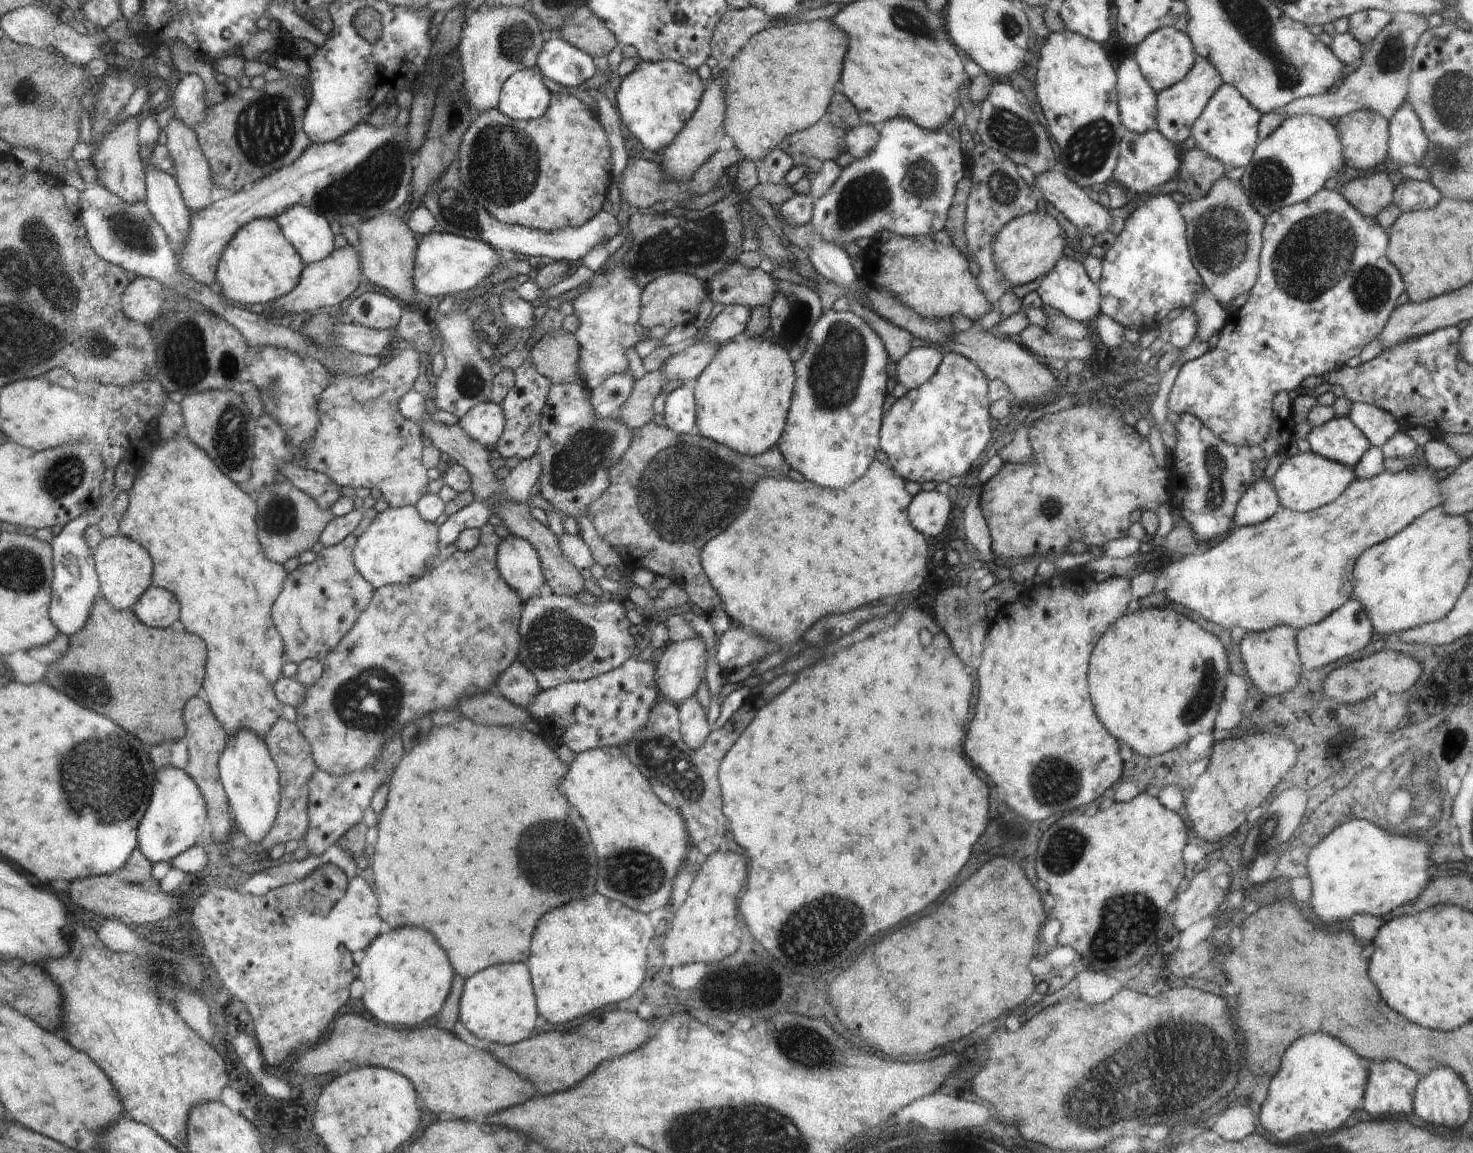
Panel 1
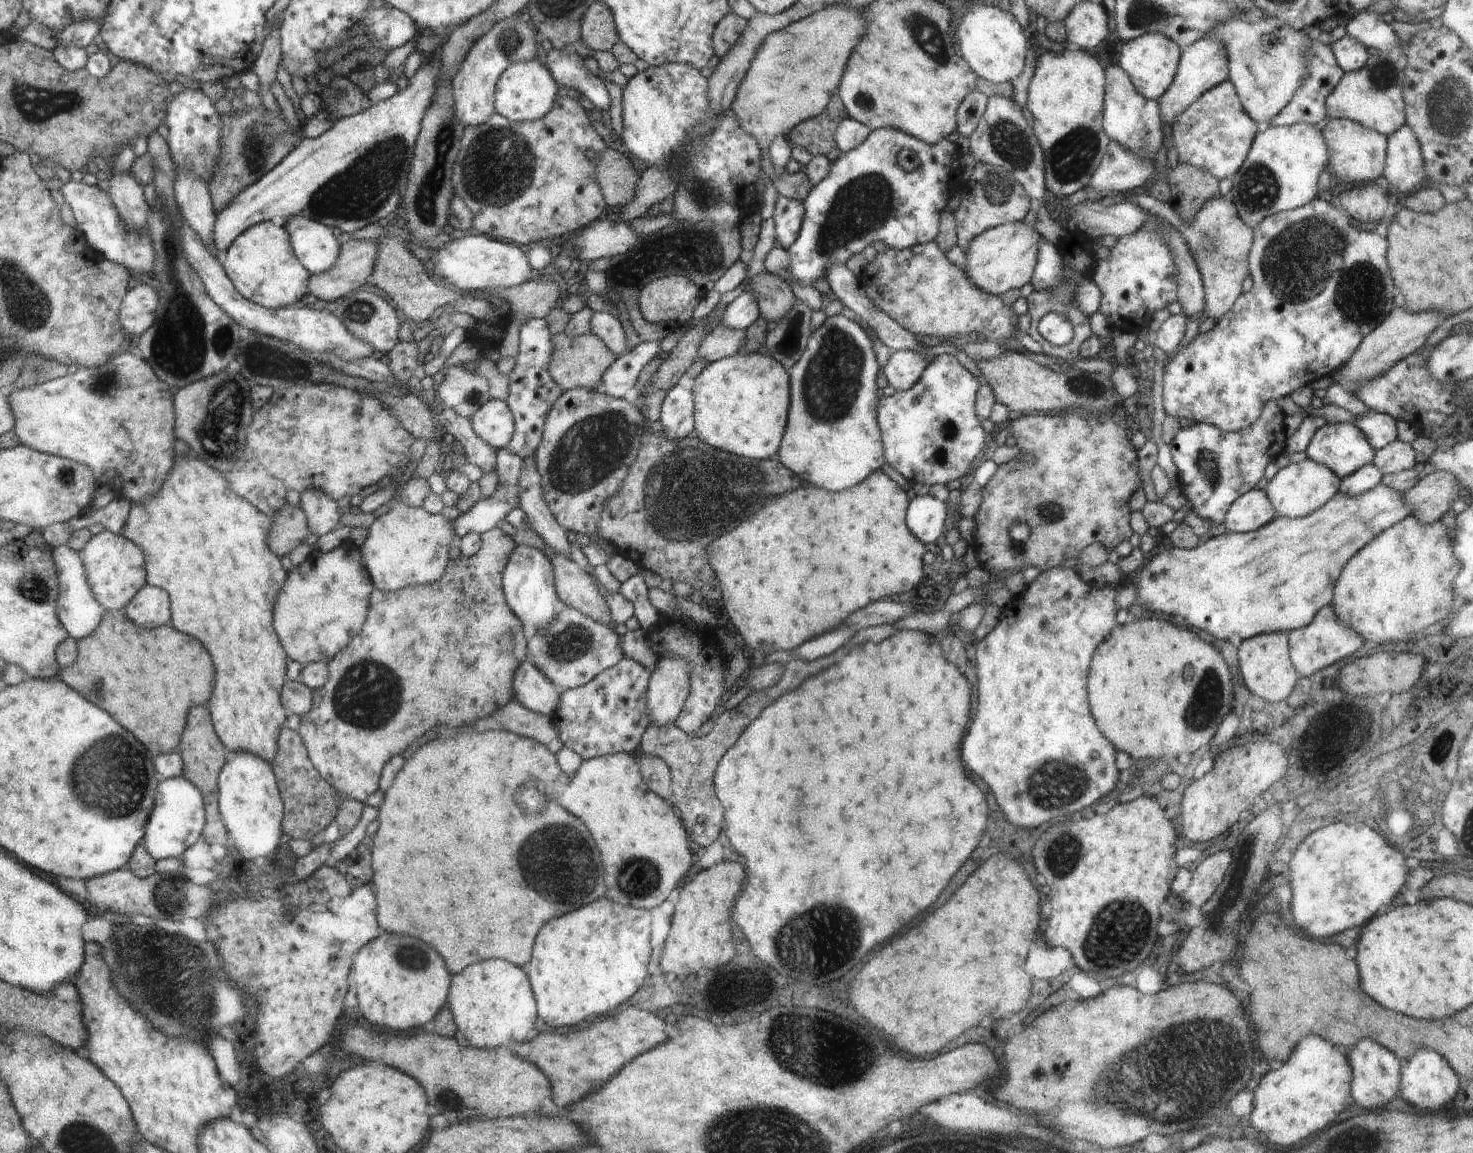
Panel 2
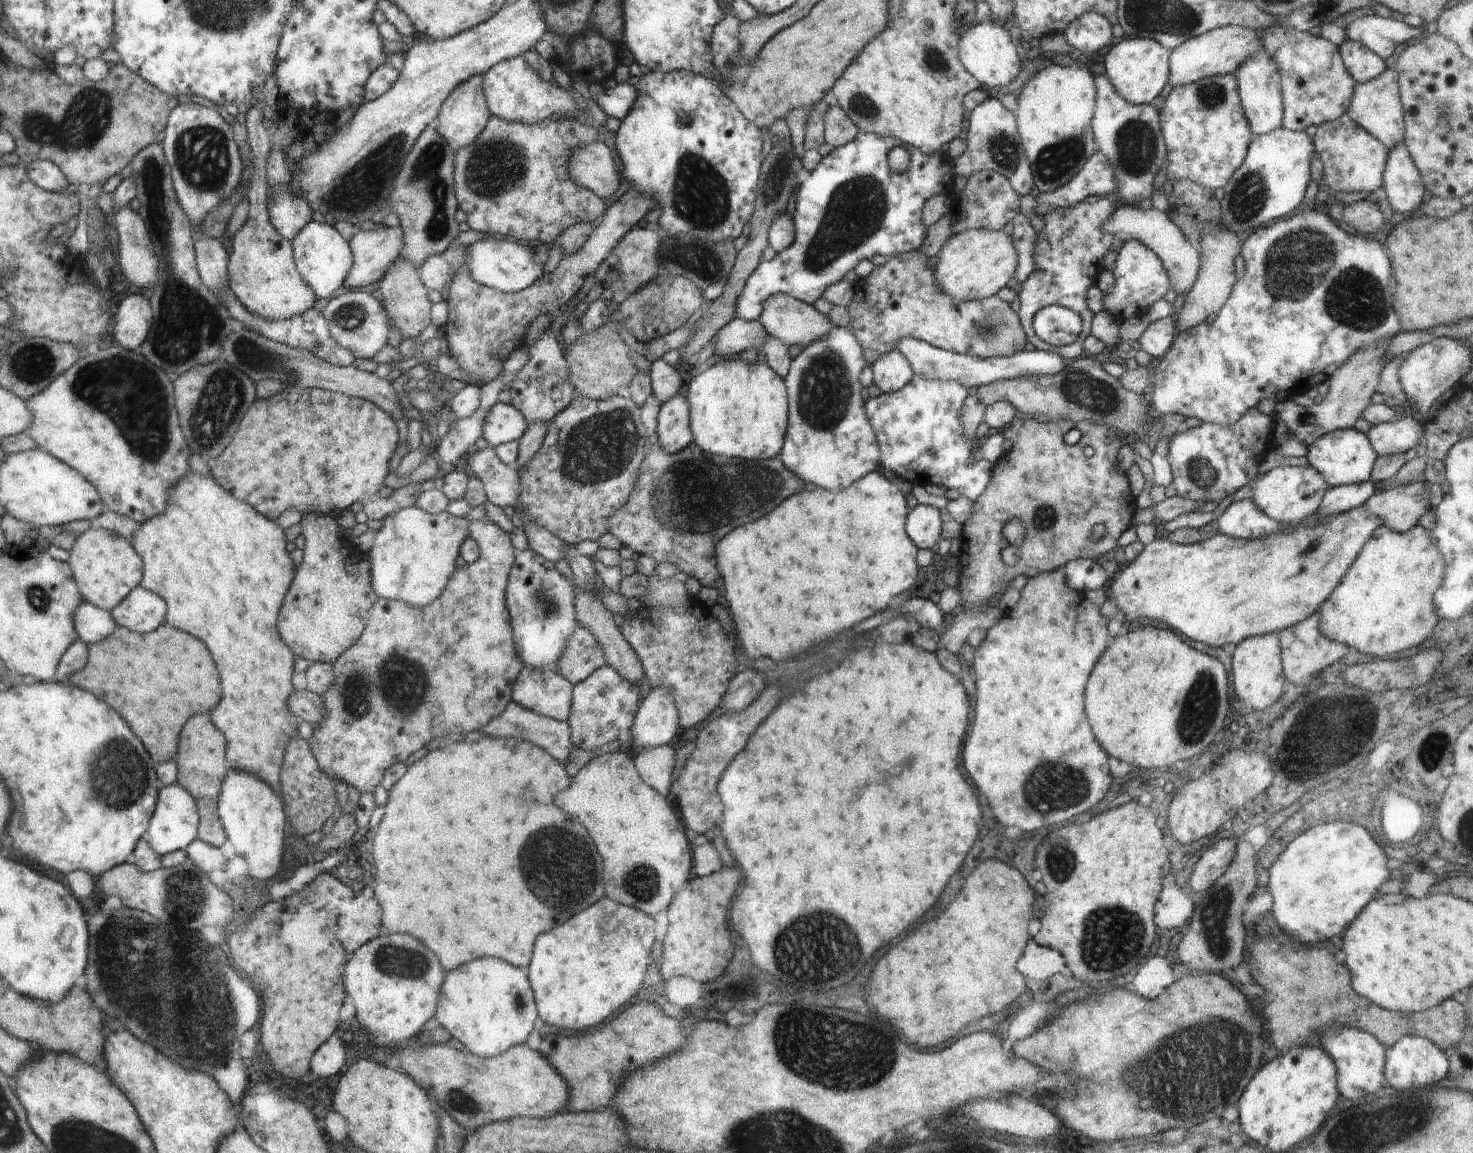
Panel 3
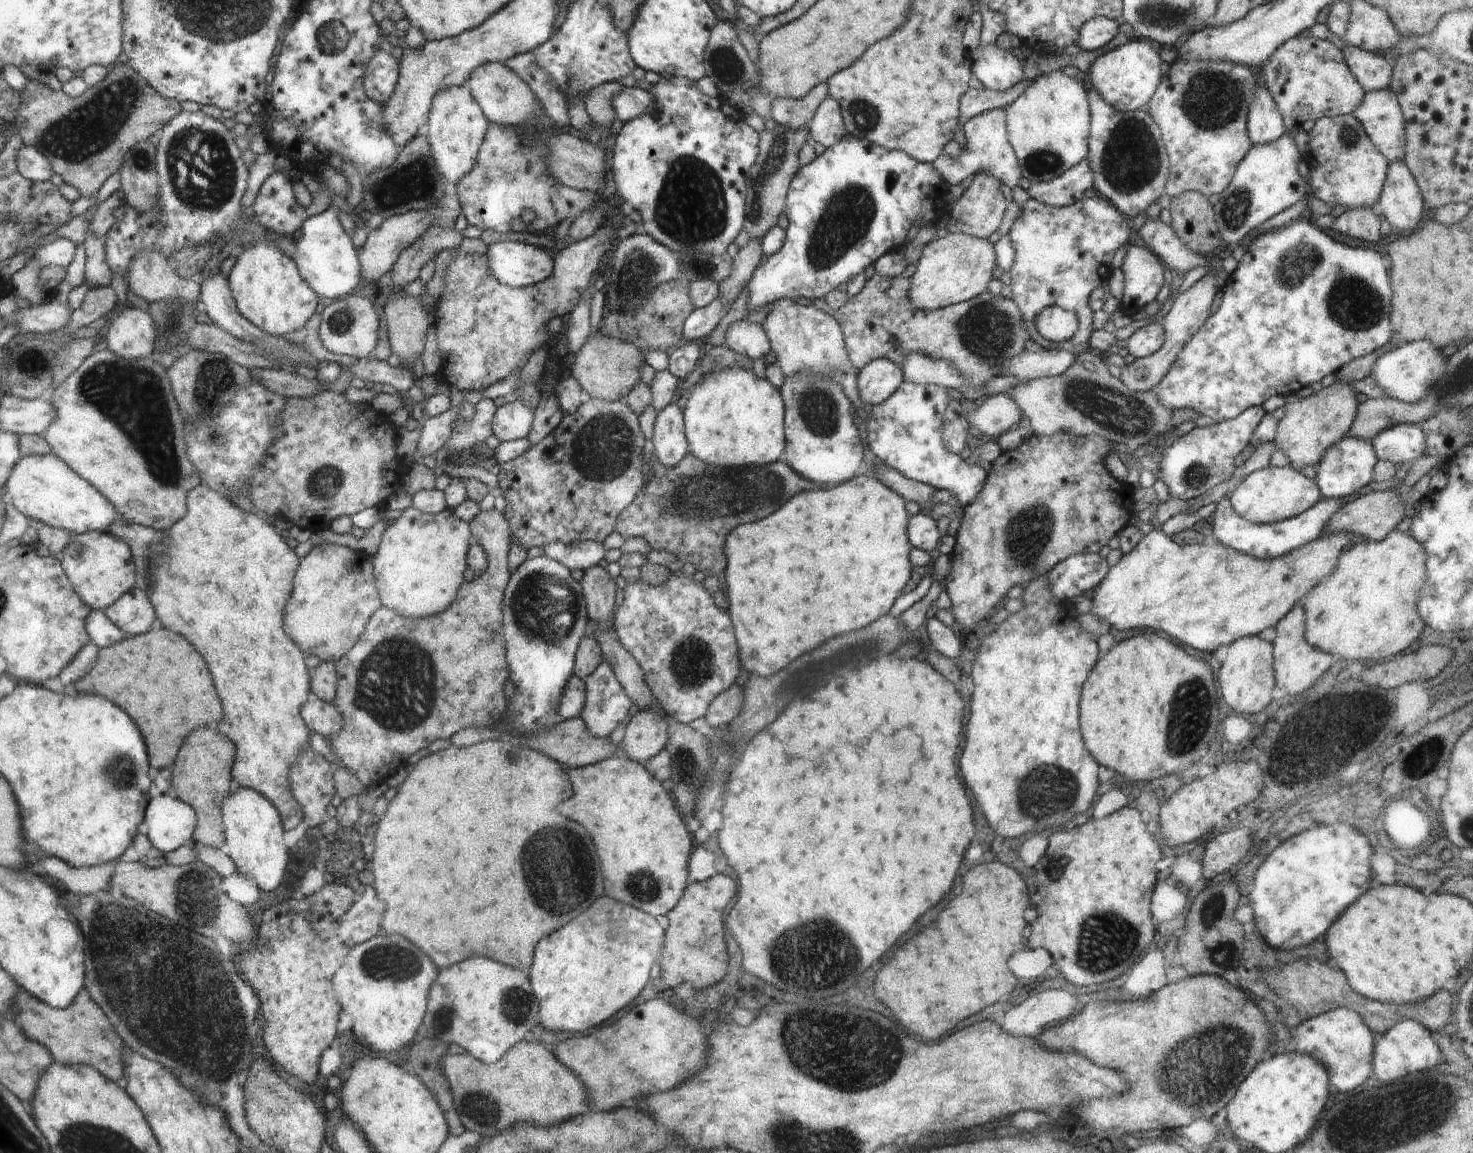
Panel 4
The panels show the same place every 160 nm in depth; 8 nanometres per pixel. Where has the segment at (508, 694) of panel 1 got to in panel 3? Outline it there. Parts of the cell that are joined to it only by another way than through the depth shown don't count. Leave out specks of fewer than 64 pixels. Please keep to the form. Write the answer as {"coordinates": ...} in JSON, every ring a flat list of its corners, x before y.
{"coordinates":[[525,667,513,688,512,702,538,714,566,721,573,684,554,668]]}

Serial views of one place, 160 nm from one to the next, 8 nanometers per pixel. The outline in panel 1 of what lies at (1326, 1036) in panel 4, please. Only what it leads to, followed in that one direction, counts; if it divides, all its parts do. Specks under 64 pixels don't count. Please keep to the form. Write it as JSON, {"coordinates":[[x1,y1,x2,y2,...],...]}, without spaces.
{"coordinates":[[1398,1061,1372,1062,1362,1108,1372,1116,1412,1114,1417,1072]]}

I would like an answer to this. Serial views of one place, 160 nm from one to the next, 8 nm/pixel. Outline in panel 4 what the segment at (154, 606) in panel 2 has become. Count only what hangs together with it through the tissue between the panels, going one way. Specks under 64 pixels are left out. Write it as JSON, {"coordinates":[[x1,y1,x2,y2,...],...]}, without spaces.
{"coordinates":[[136,586,132,591,125,592,116,603,110,607,106,607,105,615,126,634,144,634,152,628,154,622,157,622,156,614,154,614,154,606,150,604,151,598,147,589]]}

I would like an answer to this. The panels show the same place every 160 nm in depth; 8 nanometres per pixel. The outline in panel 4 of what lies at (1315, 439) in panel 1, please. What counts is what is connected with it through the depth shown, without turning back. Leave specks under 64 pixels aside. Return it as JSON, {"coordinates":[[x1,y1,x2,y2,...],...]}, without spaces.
{"coordinates":[[1348,434,1344,435,1332,447,1328,447,1328,450,1318,461,1315,481,1321,495,1331,499,1342,499,1349,494,1358,492,1360,488,1373,481,1373,470,1377,459,1370,440]]}

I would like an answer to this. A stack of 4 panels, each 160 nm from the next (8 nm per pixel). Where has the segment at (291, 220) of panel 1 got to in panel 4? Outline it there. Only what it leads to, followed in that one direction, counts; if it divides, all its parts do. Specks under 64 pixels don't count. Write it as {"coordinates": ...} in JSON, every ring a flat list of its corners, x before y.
{"coordinates":[[333,204,323,212,311,214,306,220,302,234,294,241,291,257,297,263,301,277,322,298,340,298,356,289,361,284,361,266,359,252,352,244,350,234,344,231,337,213,340,211]]}

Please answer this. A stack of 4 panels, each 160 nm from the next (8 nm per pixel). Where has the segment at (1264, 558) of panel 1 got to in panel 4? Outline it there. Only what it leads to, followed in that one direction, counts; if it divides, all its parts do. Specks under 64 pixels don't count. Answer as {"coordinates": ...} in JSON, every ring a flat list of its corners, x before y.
{"coordinates":[[1156,526,1142,537,1134,550,1123,554,1114,567,1109,567,1104,580,1090,593,1094,600,1094,609,1091,612,1099,616,1105,628,1114,627,1116,630,1148,628,1164,632,1180,640,1180,644,1184,646,1213,653,1218,646,1228,646,1239,638,1258,635,1269,626,1275,627,1294,605,1302,606,1307,592,1334,572,1343,548,1354,538,1354,534,1350,533,1333,535,1324,533,1316,540,1307,542,1285,555,1259,559,1243,555,1218,542,1210,545,1203,542,1180,545]]}

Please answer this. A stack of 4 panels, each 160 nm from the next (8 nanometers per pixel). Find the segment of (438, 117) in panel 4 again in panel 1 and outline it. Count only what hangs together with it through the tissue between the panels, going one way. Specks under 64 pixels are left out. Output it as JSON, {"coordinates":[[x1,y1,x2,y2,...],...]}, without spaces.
{"coordinates":[[482,6,466,17,456,52,462,66,462,91,470,108,481,113,498,106,509,77,527,66,536,66,544,42,538,20,528,14,526,7]]}

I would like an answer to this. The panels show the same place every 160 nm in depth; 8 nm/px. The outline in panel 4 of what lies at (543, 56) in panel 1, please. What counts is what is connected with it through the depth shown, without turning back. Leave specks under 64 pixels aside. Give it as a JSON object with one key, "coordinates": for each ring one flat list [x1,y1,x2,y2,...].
{"coordinates":[[637,86,624,87,611,103,616,119,623,123,652,112,657,104,649,91]]}

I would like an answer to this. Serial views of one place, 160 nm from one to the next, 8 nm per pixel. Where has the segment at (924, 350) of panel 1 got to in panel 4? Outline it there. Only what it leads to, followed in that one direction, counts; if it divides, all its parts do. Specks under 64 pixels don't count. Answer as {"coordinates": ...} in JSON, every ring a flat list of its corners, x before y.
{"coordinates":[[885,358,874,359,868,366,859,369,858,388,863,402,873,406,884,402,898,390,904,382,901,366,895,365]]}

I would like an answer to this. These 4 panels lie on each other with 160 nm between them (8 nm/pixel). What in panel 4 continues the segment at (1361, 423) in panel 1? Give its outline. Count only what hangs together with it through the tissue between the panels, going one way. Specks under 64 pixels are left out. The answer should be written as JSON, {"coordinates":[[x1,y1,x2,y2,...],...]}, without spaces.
{"coordinates":[[1415,424,1394,425,1383,429,1370,441,1377,458,1392,464,1413,463,1425,454,1426,435]]}

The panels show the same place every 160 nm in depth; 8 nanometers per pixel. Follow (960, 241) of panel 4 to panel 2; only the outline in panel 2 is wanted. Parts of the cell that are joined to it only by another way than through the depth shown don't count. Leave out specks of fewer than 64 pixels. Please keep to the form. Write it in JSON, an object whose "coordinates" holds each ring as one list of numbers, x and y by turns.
{"coordinates":[[1022,221,1004,223,989,228,971,240,969,248,964,251,967,255,967,265,964,272,969,279,983,291,993,295,1016,291,1024,284,1031,282,1039,253,1039,242,1042,236,1034,227]]}

